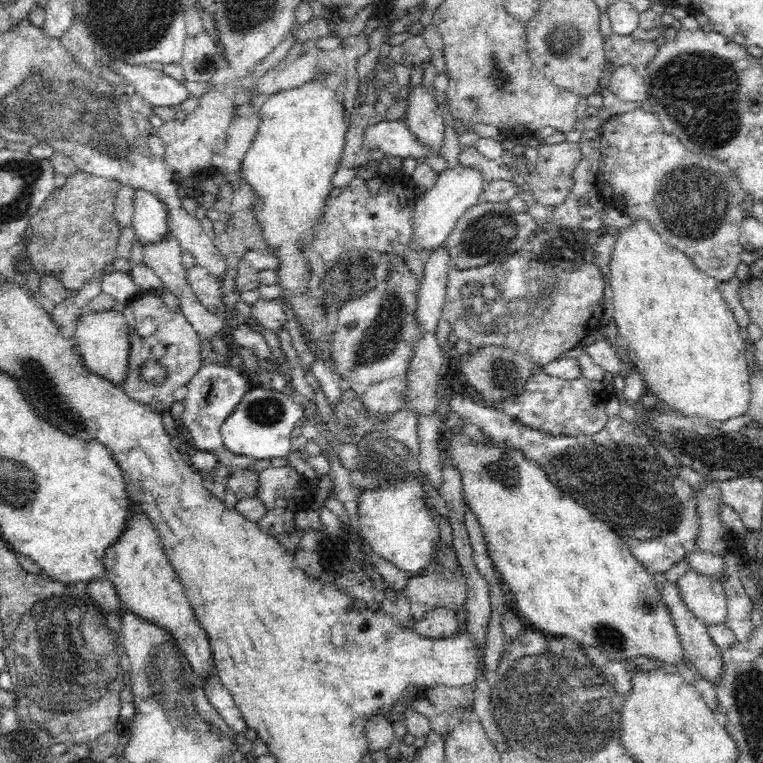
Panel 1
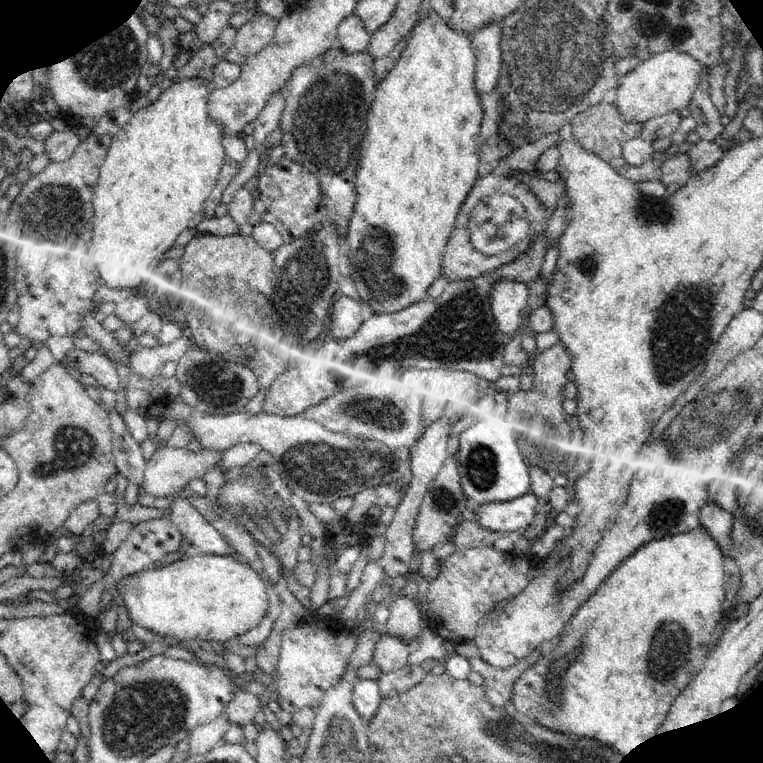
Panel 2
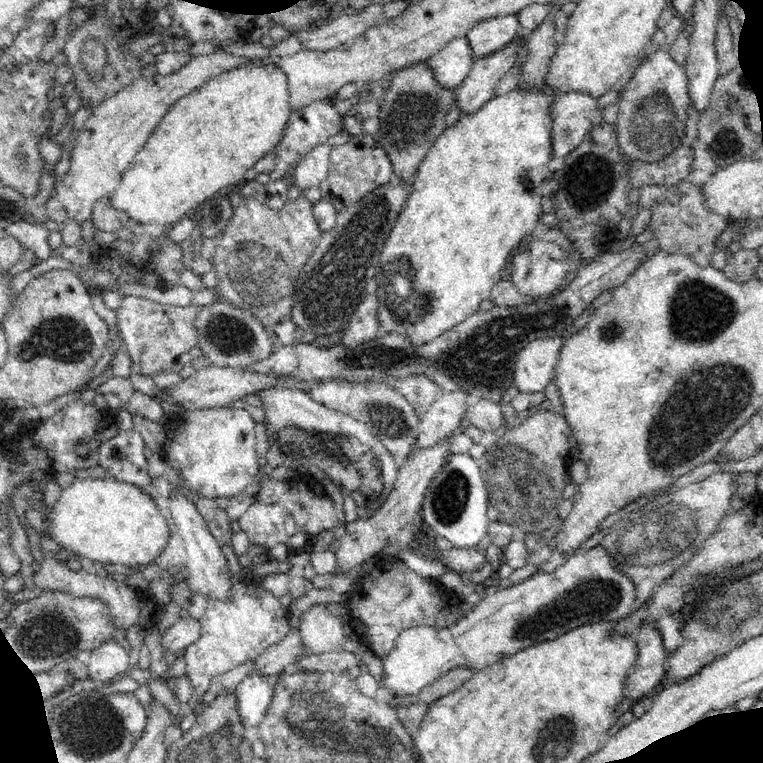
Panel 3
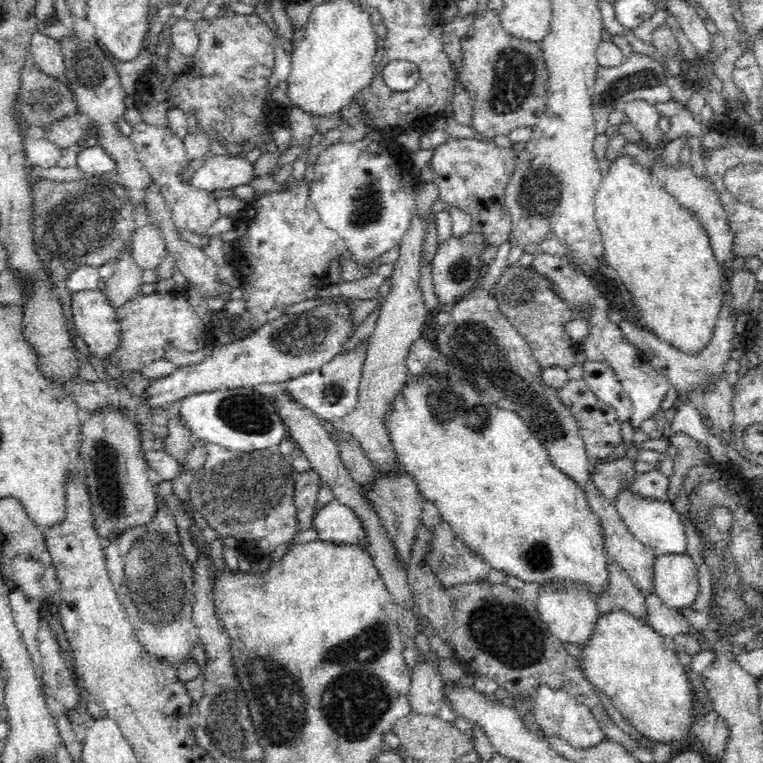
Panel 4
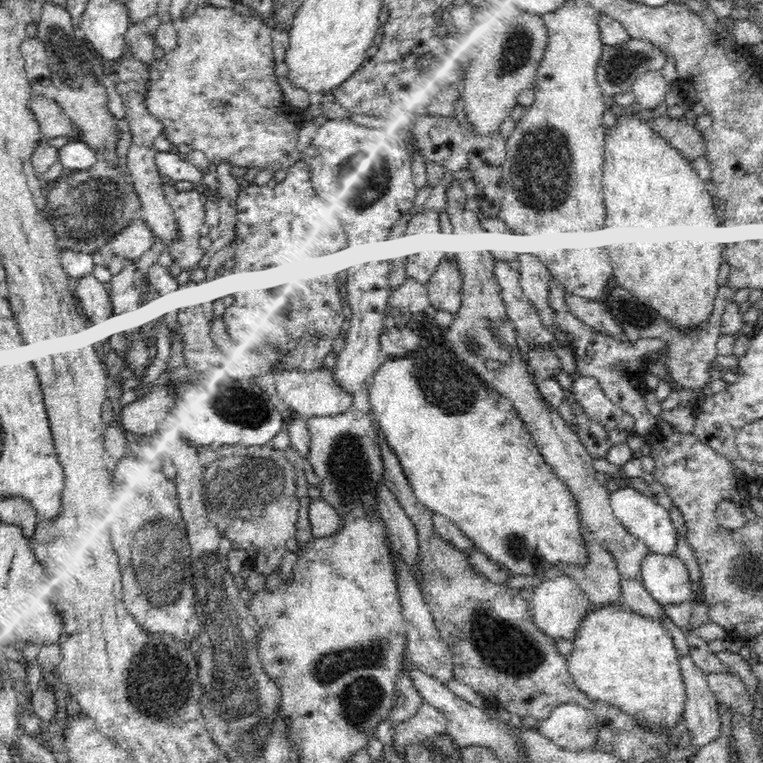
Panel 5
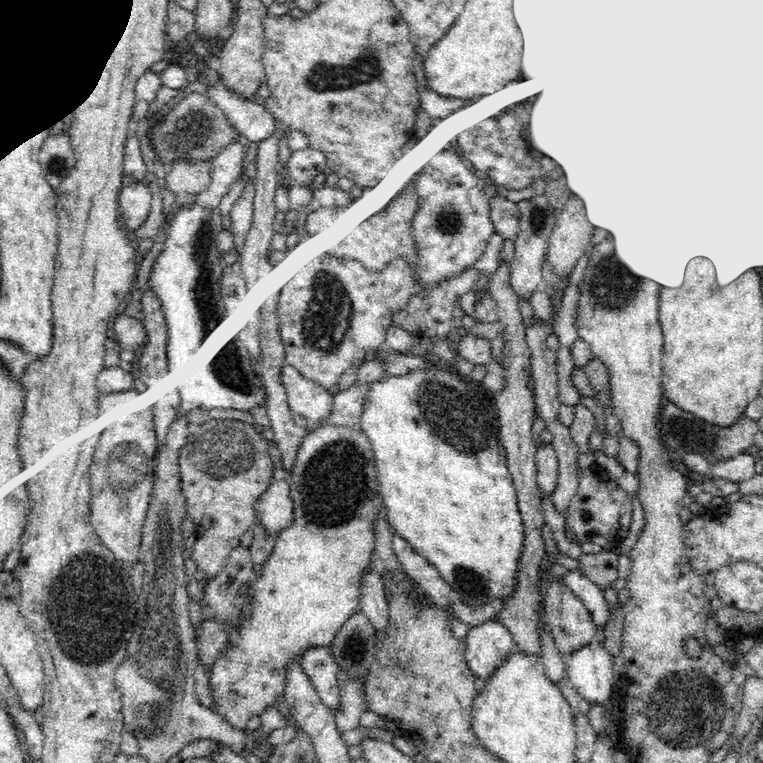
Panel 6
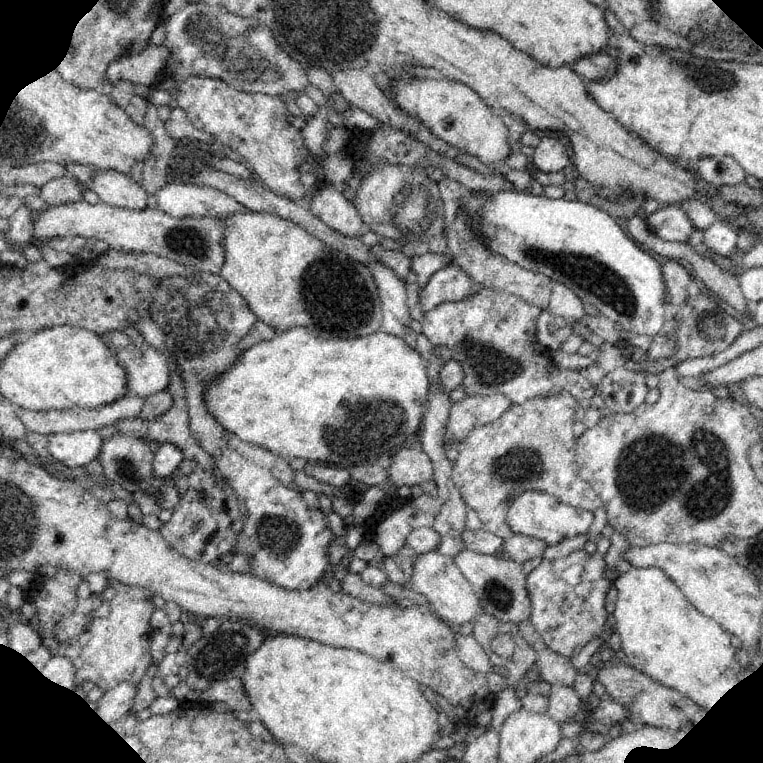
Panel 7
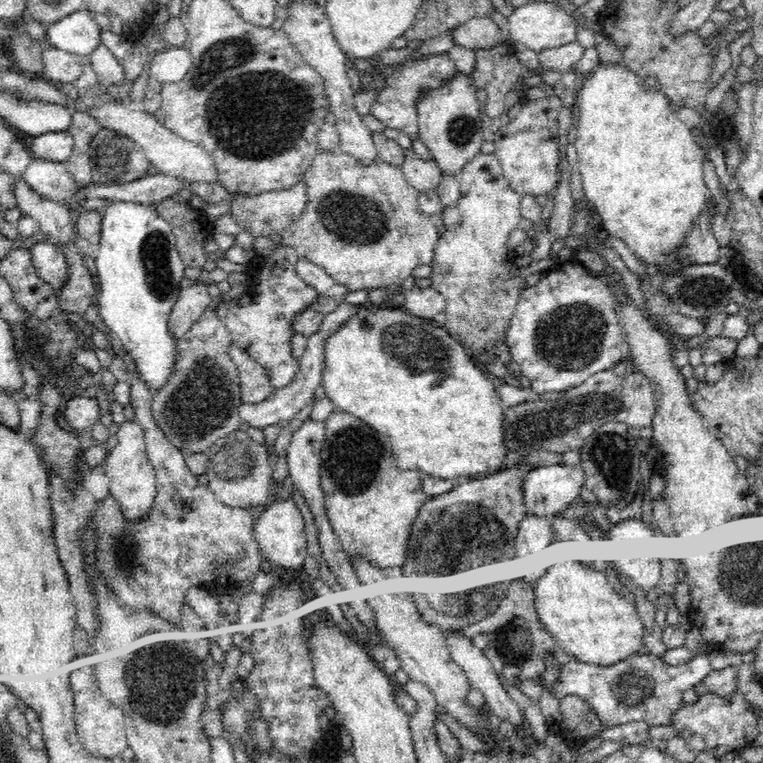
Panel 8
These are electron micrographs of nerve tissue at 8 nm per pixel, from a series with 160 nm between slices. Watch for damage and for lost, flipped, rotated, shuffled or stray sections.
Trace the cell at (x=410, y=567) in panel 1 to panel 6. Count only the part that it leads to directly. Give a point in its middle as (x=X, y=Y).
(x=275, y=510)

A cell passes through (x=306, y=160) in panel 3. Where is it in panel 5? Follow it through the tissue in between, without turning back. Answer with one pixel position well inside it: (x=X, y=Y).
(x=620, y=426)

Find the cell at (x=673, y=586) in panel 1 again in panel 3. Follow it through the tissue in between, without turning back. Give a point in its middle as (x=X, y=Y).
(x=478, y=88)

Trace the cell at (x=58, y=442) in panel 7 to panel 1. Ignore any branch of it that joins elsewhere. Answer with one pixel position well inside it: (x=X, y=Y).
(x=704, y=596)

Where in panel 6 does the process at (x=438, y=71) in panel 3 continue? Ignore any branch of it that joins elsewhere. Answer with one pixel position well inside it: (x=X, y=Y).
(x=593, y=597)

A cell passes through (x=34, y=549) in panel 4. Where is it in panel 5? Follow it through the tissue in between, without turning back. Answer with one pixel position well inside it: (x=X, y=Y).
(x=18, y=511)

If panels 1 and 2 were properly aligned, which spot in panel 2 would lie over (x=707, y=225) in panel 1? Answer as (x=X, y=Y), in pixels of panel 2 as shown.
(x=65, y=197)

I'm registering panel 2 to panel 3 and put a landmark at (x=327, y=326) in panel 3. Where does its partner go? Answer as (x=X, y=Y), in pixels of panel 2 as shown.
(x=307, y=346)

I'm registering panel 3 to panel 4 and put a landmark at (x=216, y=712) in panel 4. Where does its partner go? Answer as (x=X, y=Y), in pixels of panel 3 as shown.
(x=745, y=449)

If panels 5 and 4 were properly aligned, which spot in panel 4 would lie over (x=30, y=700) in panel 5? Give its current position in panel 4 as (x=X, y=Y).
(x=35, y=684)

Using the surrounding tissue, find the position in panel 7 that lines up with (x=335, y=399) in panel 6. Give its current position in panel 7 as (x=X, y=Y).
(x=414, y=328)

